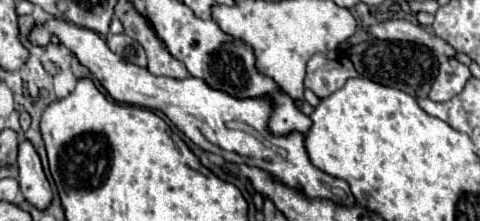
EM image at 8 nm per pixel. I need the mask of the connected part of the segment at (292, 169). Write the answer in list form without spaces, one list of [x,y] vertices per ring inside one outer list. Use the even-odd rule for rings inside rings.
[[[56,17],[38,23],[28,33],[28,41],[38,47],[46,47],[52,43],[52,37],[60,41],[66,49],[76,55],[76,59],[100,81],[100,85],[110,93],[112,99],[120,103],[130,103],[146,109],[154,109],[164,113],[172,125],[182,131],[190,141],[194,141],[204,151],[216,153],[232,163],[246,163],[260,167],[286,183],[292,189],[304,191],[308,197],[330,199],[338,205],[354,205],[354,197],[344,179],[336,179],[322,169],[314,167],[308,159],[308,151],[304,147],[304,137],[300,133],[290,133],[284,137],[274,137],[268,133],[268,117],[272,113],[272,101],[268,99],[236,99],[222,91],[210,89],[202,79],[170,79],[156,77],[148,69],[136,67],[118,55],[114,55],[106,41],[84,27],[78,27],[70,21],[62,21]]]

